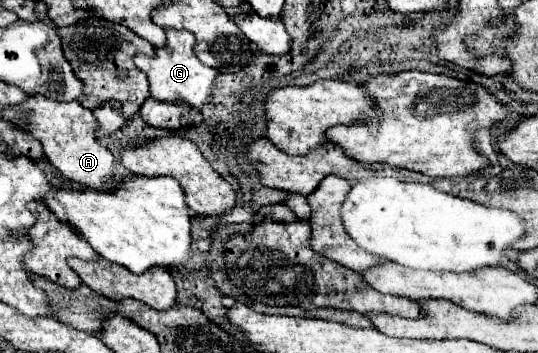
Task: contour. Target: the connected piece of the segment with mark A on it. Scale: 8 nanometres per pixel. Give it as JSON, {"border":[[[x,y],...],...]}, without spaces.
{"border":[[[28,96],[16,112],[30,112],[30,122],[24,126],[44,146],[44,154],[52,166],[56,166],[68,180],[92,190],[110,190],[118,184],[114,176],[114,154],[104,148],[96,138],[98,120],[92,110],[78,102],[56,102],[46,96]]]}

